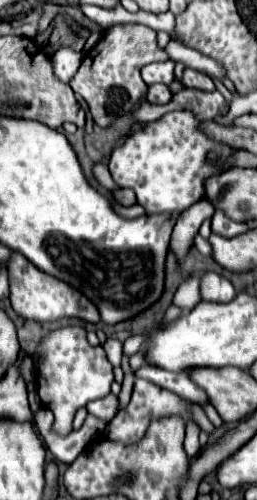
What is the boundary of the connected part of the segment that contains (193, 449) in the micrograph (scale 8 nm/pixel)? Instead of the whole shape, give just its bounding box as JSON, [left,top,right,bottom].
[185,428,199,458]

